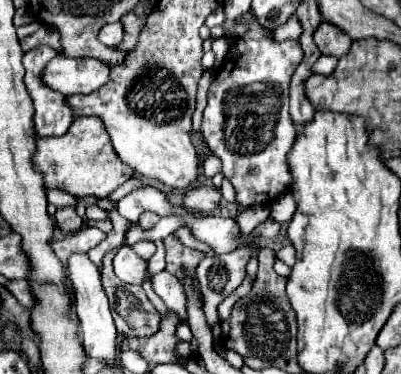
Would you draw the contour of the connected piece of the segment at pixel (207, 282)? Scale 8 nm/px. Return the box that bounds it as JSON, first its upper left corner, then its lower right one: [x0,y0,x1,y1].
[197,246,251,327]

